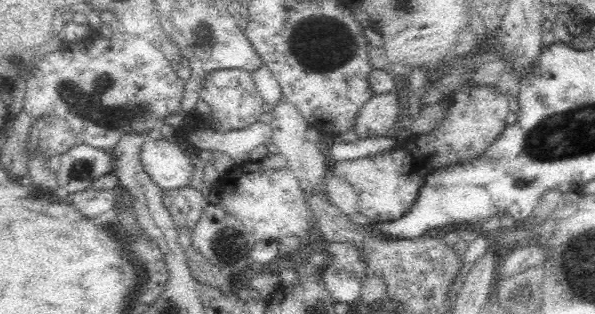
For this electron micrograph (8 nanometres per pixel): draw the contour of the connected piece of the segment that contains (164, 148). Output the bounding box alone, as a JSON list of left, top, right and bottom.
[140,135,194,191]

